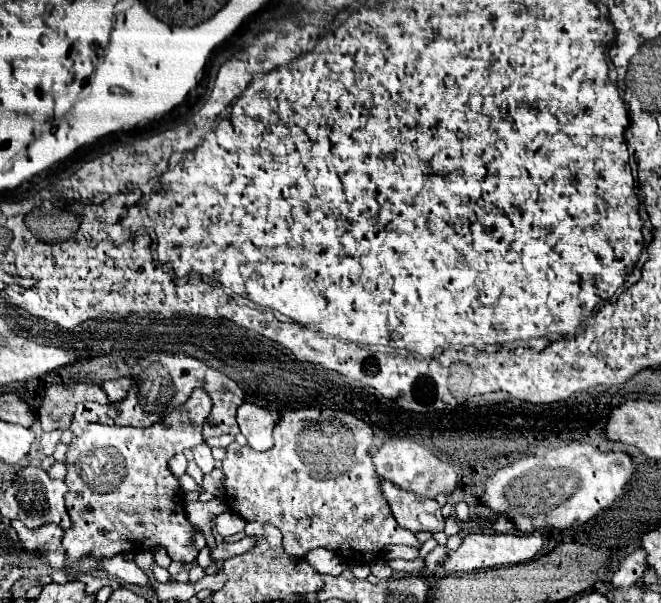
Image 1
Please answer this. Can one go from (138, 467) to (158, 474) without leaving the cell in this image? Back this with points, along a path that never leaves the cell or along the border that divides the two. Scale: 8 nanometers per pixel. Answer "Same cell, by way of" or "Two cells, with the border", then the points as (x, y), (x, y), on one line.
Same cell, by way of (149, 465)

